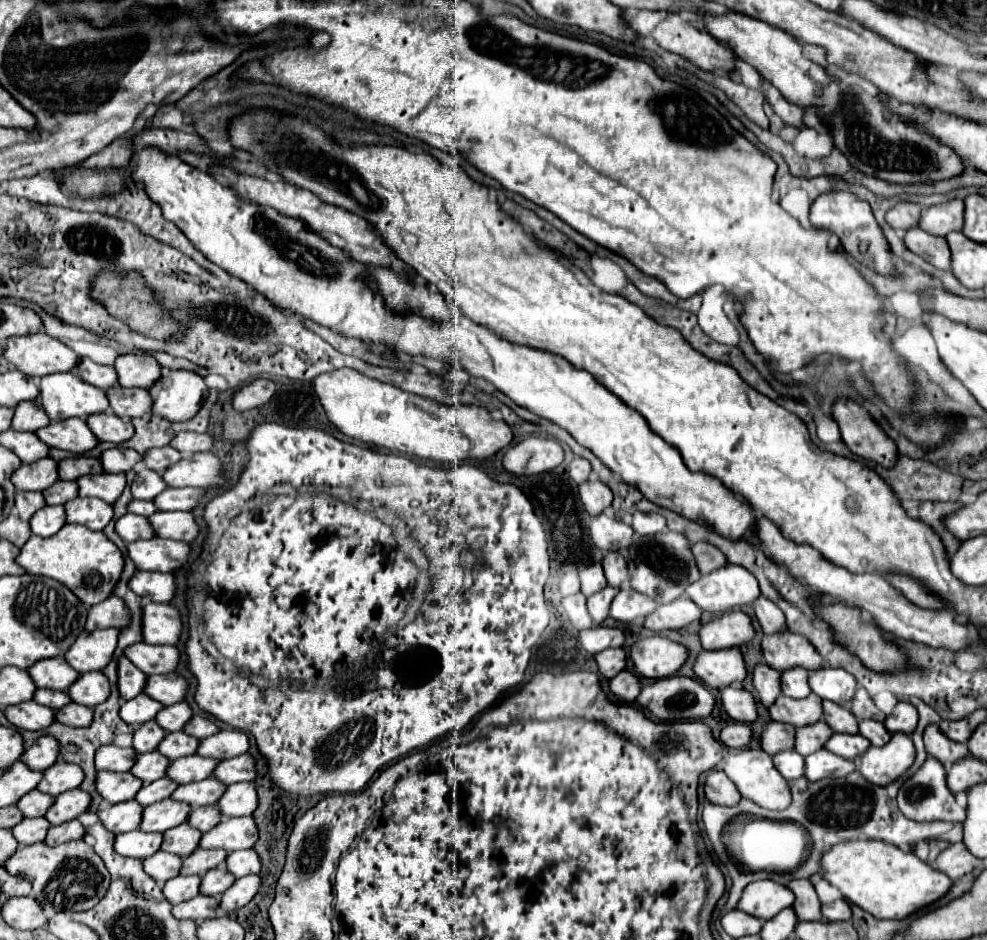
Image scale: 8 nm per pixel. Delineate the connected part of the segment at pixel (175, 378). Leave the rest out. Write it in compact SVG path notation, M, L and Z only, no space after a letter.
M188 369L168 371L150 389L152 413L168 421L186 421L202 407L208 387L204 379Z

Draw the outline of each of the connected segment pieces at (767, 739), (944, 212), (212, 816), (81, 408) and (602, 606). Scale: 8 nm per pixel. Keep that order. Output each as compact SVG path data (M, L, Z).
M768 721L760 735L760 745L768 755L794 747L794 727L780 721Z
M950 199L938 205L930 205L922 209L918 225L932 235L944 237L950 231L962 229L962 211L964 211L962 199Z
M216 805L194 807L194 809L190 811L190 815L188 815L188 823L190 823L194 829L202 831L202 833L210 831L212 827L216 827L216 825L220 823L220 819L222 819L222 815L220 815L220 811L218 811Z
M54 373L40 379L40 403L46 411L46 415L52 421L62 421L70 417L86 419L92 413L102 413L108 409L108 399L102 389L92 387L90 383L84 383L74 373Z
M606 587L606 589L598 591L596 595L588 597L588 613L594 619L594 625L600 625L608 617L608 607L618 591L620 589L616 589L616 587Z

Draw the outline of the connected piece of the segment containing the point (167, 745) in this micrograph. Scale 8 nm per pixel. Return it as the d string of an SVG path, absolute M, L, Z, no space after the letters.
M176 731L176 733L166 733L166 737L160 741L158 745L158 751L168 757L170 761L178 759L178 757L186 757L186 755L192 755L198 747L198 739L182 733L182 731Z

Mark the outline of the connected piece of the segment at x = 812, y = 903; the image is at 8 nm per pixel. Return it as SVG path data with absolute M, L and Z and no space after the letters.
M794 879L788 883L788 889L796 895L792 909L800 921L818 921L822 919L820 901L814 891L814 885L808 879Z

